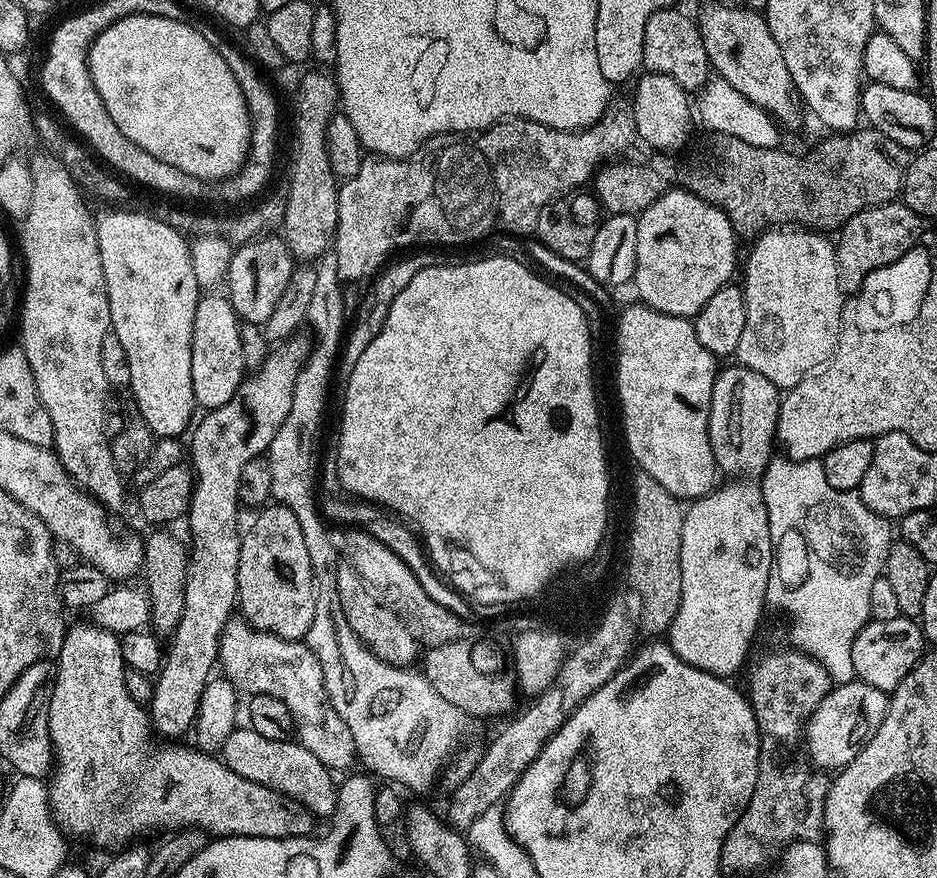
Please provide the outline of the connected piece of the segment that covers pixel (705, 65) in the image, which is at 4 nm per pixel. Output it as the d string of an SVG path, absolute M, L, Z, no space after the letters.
M679 7L663 8L650 14L650 22L646 22L646 38L642 42L644 68L648 72L670 75L687 93L696 94L710 79L710 65L699 23L680 11Z

